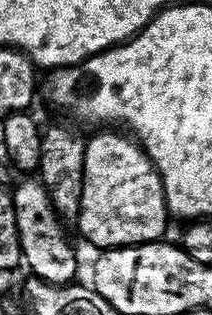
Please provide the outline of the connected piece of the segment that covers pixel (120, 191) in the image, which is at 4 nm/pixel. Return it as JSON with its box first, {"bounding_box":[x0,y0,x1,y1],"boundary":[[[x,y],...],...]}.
{"bounding_box":[78,128,170,248],"boundary":[[[104,128],[101,134],[96,134],[93,138],[89,137],[85,141],[86,160],[84,161],[84,175],[82,176],[82,208],[80,209],[80,217],[78,219],[78,227],[80,226],[80,234],[88,242],[93,242],[94,245],[100,246],[96,248],[111,248],[113,246],[136,246],[140,242],[159,242],[165,237],[164,229],[170,223],[170,215],[168,213],[168,205],[164,199],[164,185],[160,179],[160,174],[156,171],[148,155],[144,153],[144,149],[140,143],[133,140],[127,133],[115,134],[115,129]]]}

